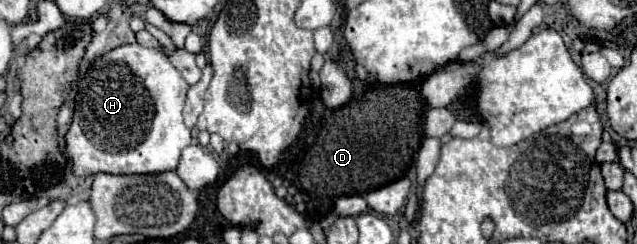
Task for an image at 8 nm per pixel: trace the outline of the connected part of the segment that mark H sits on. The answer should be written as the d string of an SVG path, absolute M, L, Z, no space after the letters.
M133 43L105 53L89 67L79 83L75 117L67 131L67 155L73 159L73 173L87 177L95 173L141 175L175 171L181 151L191 145L191 131L185 127L181 115L187 89L189 85L181 73L157 49Z

